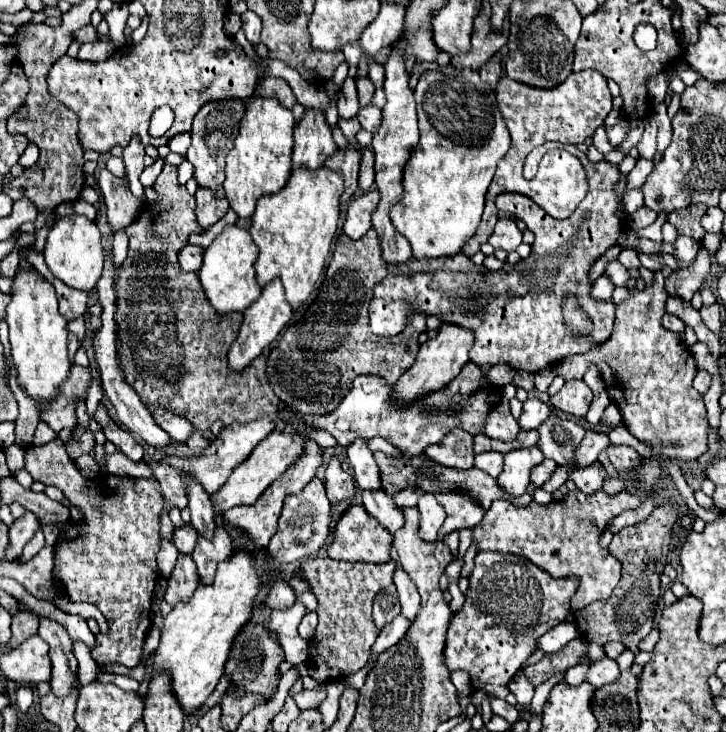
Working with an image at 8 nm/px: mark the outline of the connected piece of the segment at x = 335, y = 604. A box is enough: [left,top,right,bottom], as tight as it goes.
[298,557,392,683]

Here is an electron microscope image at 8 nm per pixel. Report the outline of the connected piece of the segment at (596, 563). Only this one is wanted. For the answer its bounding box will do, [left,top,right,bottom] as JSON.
[474,489,642,611]

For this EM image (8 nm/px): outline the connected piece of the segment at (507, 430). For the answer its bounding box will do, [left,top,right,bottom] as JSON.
[484,384,520,441]

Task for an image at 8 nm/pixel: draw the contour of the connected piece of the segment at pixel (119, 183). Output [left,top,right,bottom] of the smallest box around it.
[98,169,142,233]

